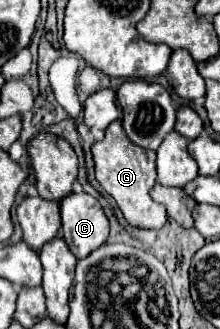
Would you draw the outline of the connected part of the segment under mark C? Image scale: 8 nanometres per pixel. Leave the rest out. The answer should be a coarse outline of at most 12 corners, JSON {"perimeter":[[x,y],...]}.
{"perimeter":[[72,192],[60,202],[62,236],[76,258],[108,238],[98,200]]}

